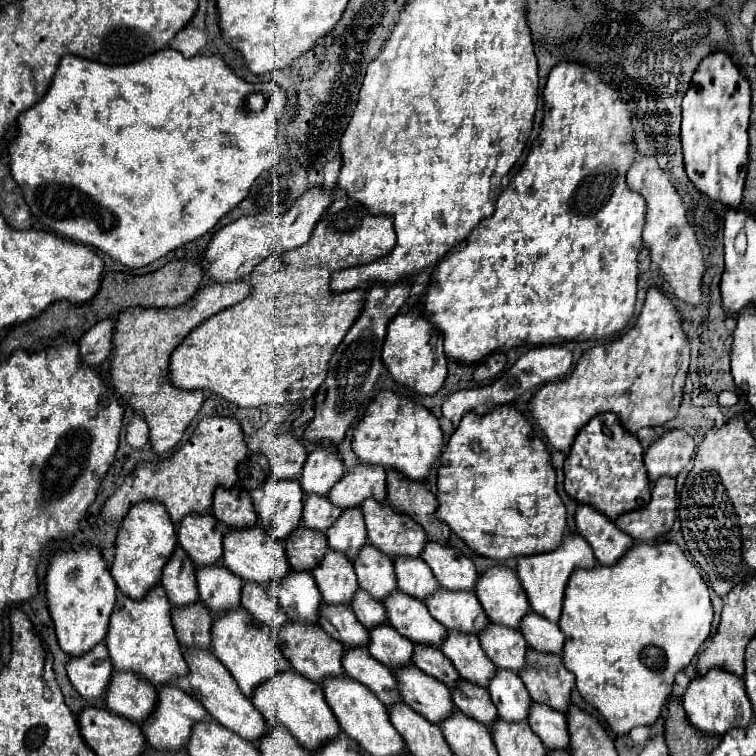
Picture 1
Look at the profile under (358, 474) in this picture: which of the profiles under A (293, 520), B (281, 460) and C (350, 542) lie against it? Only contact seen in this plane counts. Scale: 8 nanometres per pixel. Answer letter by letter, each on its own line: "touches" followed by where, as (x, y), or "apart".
A: apart
B: apart
C: touches (351, 507)

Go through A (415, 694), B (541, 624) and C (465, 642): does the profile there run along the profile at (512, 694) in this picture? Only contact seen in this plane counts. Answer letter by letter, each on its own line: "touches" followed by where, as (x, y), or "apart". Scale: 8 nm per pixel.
A: apart
B: apart
C: touches (492, 677)

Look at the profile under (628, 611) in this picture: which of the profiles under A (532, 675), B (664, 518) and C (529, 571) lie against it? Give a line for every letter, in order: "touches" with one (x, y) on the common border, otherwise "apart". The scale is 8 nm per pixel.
A: touches (568, 670)
B: touches (648, 541)
C: touches (566, 586)

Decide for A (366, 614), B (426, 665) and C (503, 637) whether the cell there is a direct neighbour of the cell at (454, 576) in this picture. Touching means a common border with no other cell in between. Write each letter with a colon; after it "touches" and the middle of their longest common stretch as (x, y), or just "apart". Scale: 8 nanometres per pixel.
A: apart
B: apart
C: apart

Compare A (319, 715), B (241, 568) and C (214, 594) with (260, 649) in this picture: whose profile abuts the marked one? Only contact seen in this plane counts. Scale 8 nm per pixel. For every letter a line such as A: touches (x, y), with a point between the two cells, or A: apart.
A: touches (269, 678)
B: apart
C: touches (227, 611)

